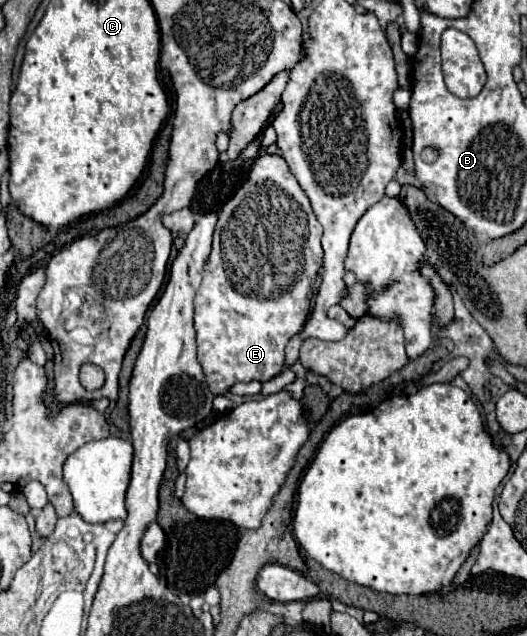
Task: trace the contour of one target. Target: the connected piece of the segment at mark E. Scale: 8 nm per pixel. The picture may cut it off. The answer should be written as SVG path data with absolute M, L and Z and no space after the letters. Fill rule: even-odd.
M259 154L253 162L253 168L247 176L247 180L243 182L243 186L233 194L231 200L227 200L227 204L223 206L219 220L217 220L217 228L213 234L213 250L211 256L203 268L203 282L199 286L199 292L195 296L195 324L197 324L197 356L199 356L199 364L203 368L205 380L207 384L211 384L211 392L215 396L219 394L229 394L231 386L235 386L237 382L251 382L251 380L259 380L259 382L267 382L273 376L277 376L283 366L285 366L285 346L287 342L303 328L305 320L307 320L307 310L313 298L313 282L317 278L317 272L321 270L323 264L323 250L321 250L321 236L323 236L323 228L317 222L309 198L305 196L305 192L301 190L301 186L297 184L295 176L291 174L287 162L277 156L277 154Z

